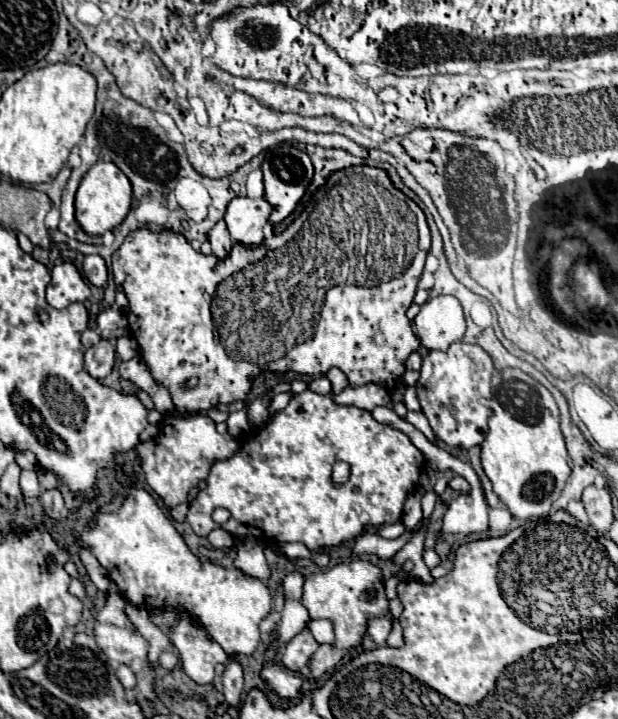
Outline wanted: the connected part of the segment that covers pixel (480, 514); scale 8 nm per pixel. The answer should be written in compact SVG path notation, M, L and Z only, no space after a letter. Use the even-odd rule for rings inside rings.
M472 488L470 494L462 494L452 500L444 522L442 534L458 532L458 534L480 534L488 530L488 504L480 488Z

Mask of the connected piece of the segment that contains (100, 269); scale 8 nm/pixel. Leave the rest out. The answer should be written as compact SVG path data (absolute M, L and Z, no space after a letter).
M86 256L84 264L82 264L82 272L90 284L94 284L94 286L106 284L108 270L106 270L106 262L100 256Z

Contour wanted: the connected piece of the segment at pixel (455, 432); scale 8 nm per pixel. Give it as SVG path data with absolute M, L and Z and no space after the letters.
M462 340L456 344L450 344L448 352L428 352L424 356L420 378L416 382L418 402L434 434L448 446L454 446L454 448L458 446L468 450L484 442L484 436L488 434L488 418L492 414L492 408L486 406L486 400L492 398L492 372L494 372L494 362L488 356L488 352L484 352L484 348L480 348L478 344L468 344Z

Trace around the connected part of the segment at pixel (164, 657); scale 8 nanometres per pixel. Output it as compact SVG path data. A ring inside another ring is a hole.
M164 650L164 652L160 652L160 656L158 656L158 664L160 664L162 668L166 668L166 670L172 670L172 668L178 666L178 654L172 652L172 650Z

